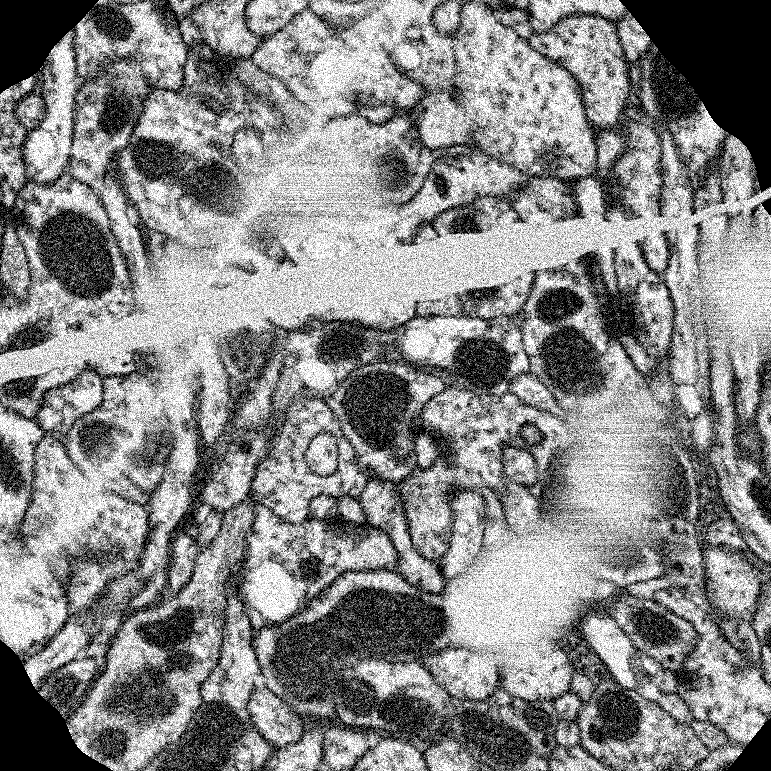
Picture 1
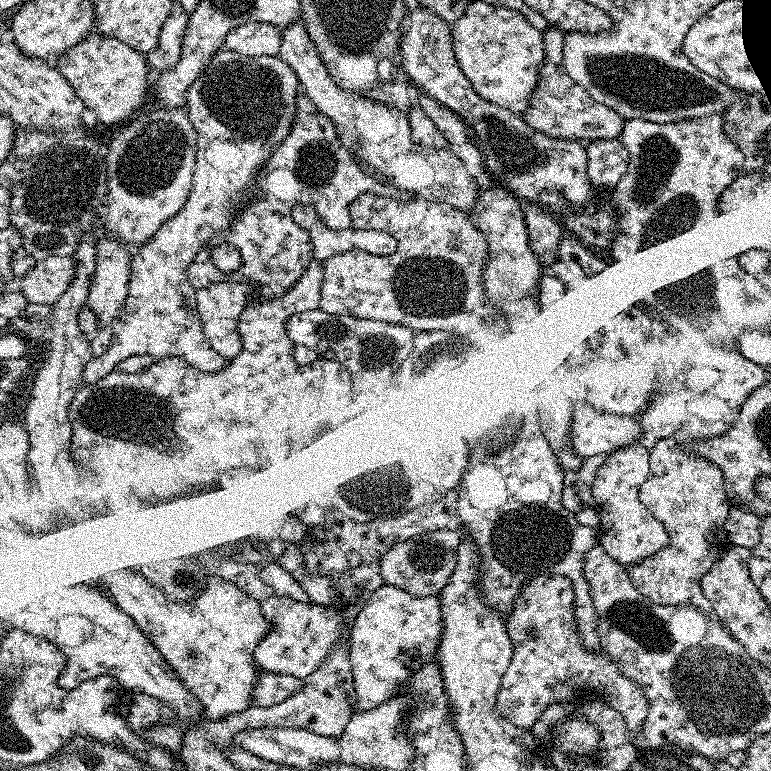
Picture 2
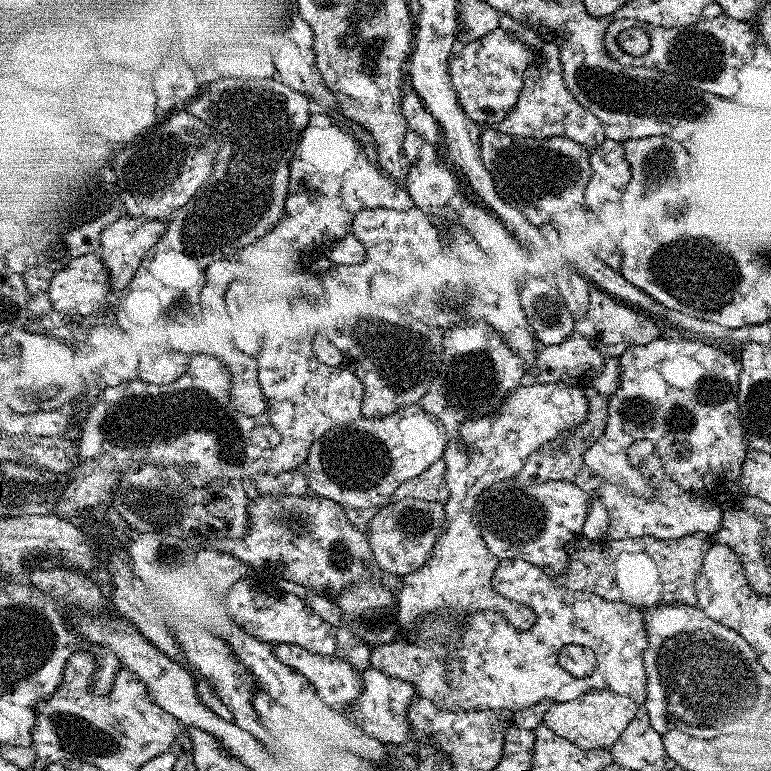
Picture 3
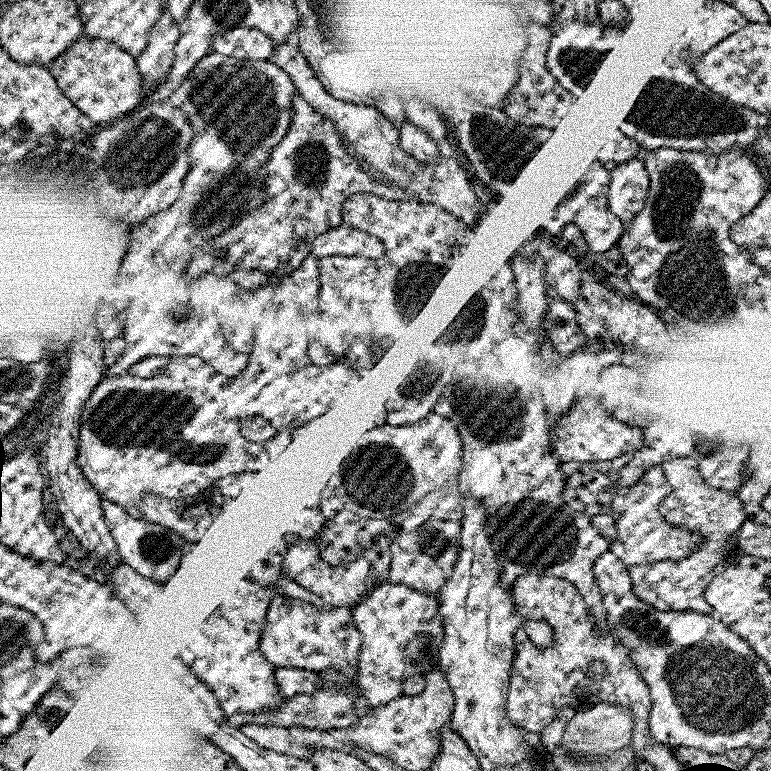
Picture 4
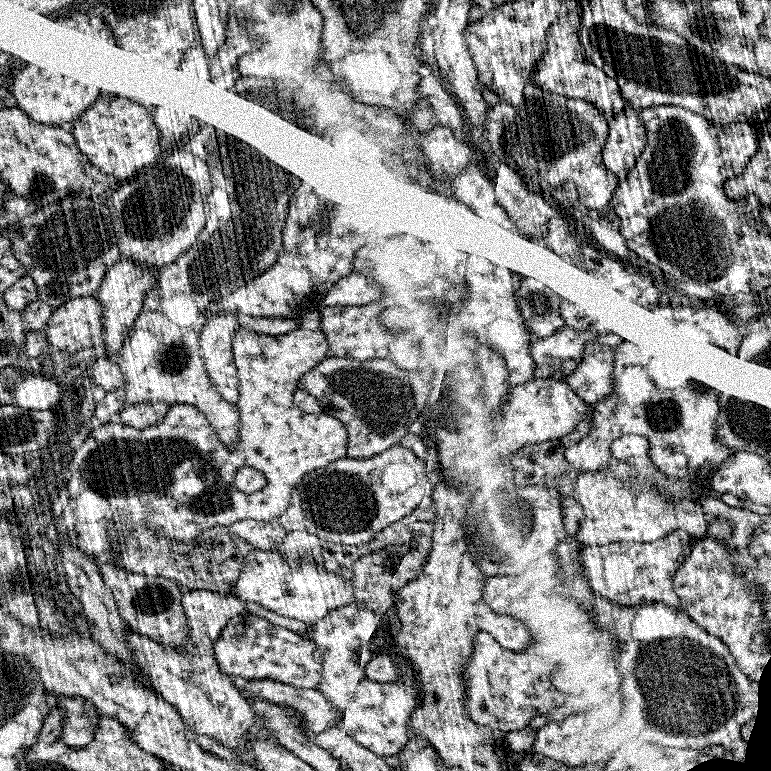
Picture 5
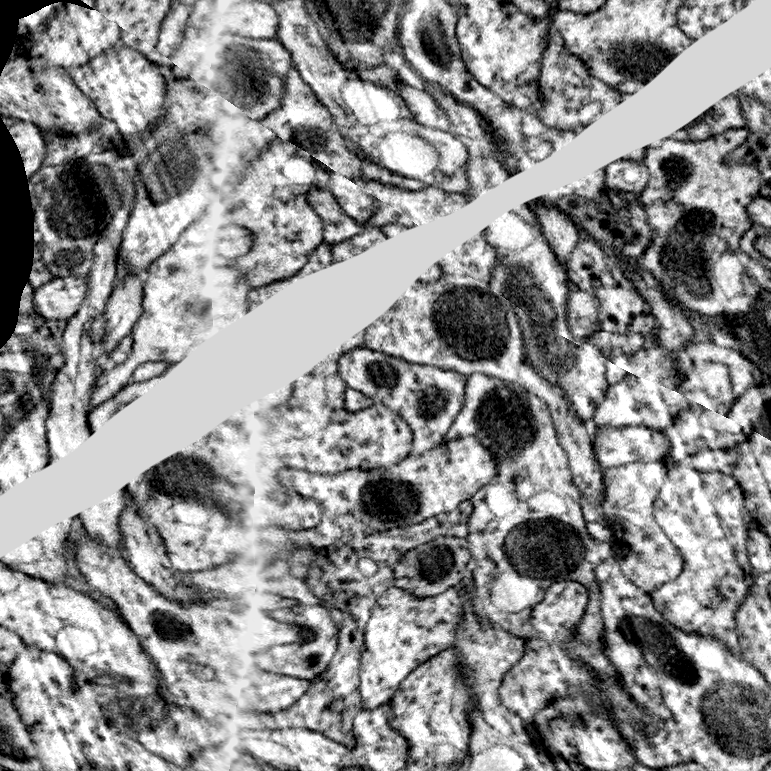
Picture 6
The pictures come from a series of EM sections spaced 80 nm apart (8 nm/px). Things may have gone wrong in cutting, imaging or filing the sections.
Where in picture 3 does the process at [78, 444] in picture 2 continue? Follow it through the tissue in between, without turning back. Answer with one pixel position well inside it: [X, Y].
[193, 424]

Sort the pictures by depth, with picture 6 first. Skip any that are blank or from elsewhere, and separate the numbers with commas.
6, 2, 4, 5, 3, 1

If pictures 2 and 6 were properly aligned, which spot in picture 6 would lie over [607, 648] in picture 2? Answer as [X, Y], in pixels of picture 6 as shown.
[620, 662]

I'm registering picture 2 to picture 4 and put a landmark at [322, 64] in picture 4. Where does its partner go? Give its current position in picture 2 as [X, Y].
[329, 62]

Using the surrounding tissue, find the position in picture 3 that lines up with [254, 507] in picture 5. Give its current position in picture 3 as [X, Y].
[272, 465]

